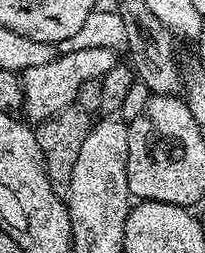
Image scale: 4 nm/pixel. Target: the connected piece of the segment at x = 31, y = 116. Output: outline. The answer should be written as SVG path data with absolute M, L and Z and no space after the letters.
M97 47L86 50L75 50L71 53L55 55L52 62L44 62L44 66L36 66L21 73L22 77L22 106L26 112L25 119L30 122L41 122L55 116L60 110L71 107L76 98L76 90L89 80L97 80L116 63L116 52L112 49Z

